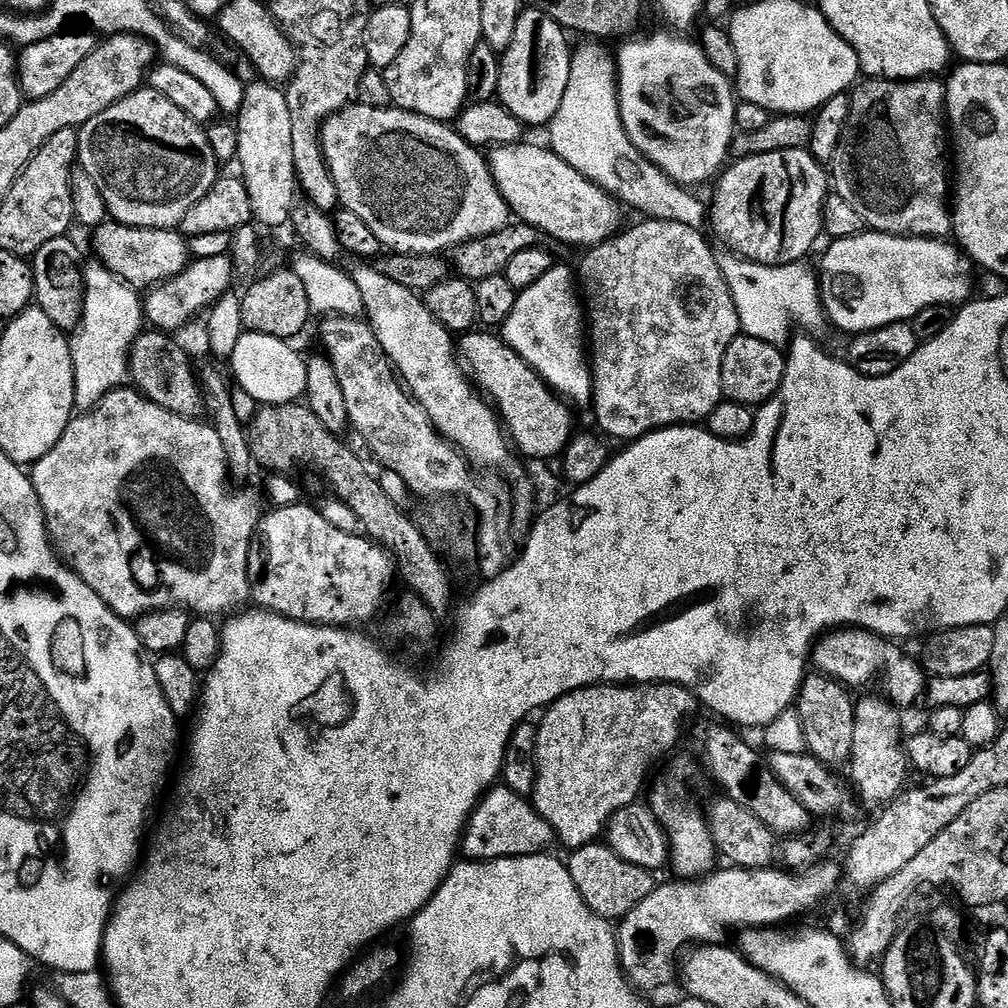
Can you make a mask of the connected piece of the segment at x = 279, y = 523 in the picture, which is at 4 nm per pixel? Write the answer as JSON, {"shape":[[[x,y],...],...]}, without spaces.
{"shape":[[[299,502],[288,505],[285,508],[273,507],[272,513],[265,515],[259,526],[256,528],[256,537],[252,539],[250,554],[248,555],[248,575],[252,579],[251,603],[257,609],[265,612],[276,612],[288,620],[301,620],[304,624],[322,624],[325,626],[364,626],[367,620],[372,620],[376,616],[376,611],[380,608],[380,603],[384,600],[384,595],[388,592],[388,587],[392,584],[392,576],[397,575],[398,568],[391,556],[376,543],[375,540],[364,534],[342,533],[337,527],[330,526],[320,511],[313,509],[306,502]]]}

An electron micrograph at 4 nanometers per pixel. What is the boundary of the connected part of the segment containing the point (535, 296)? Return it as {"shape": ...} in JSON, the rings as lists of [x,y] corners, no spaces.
{"shape":[[[554,266],[549,272],[542,274],[542,278],[534,282],[534,286],[519,293],[514,302],[514,310],[510,310],[510,318],[506,318],[502,326],[502,338],[550,385],[553,392],[573,405],[591,405],[592,365],[586,351],[586,312],[582,307],[582,296],[578,291],[573,269],[571,272],[568,268]]]}

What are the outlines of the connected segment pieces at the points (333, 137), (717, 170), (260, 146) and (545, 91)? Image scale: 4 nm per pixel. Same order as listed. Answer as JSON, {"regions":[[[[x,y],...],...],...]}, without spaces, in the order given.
{"regions":[[[[353,102],[348,107],[343,108],[342,111],[335,112],[329,120],[324,121],[324,129],[320,132],[320,145],[324,151],[330,174],[334,178],[334,186],[338,186],[340,204],[347,211],[358,214],[358,218],[362,218],[362,222],[366,222],[366,226],[370,226],[370,230],[374,230],[378,242],[389,253],[404,253],[416,256],[444,254],[459,246],[462,242],[470,242],[474,238],[494,234],[498,230],[508,227],[510,223],[508,203],[502,198],[502,194],[492,177],[492,172],[488,169],[485,153],[474,145],[467,144],[460,137],[459,131],[443,120],[431,120],[422,114],[407,112],[395,106],[379,108],[378,106],[366,106],[359,102]]],[[[656,32],[653,36],[648,36],[645,40],[629,39],[620,48],[620,53],[615,53],[614,59],[618,69],[618,87],[620,90],[620,113],[626,134],[634,146],[645,156],[654,166],[663,170],[665,176],[676,181],[681,186],[693,186],[692,184],[704,184],[708,179],[719,177],[726,161],[729,159],[732,150],[732,138],[736,135],[736,108],[737,97],[734,95],[734,84],[727,76],[723,76],[714,65],[706,58],[706,54],[701,50],[699,43],[695,39],[687,40],[684,36],[675,36],[672,32]]],[[[265,80],[247,83],[244,89],[242,106],[236,115],[236,130],[238,132],[237,165],[240,164],[240,177],[244,181],[247,193],[250,194],[250,206],[253,219],[261,226],[274,228],[285,226],[291,221],[291,212],[296,206],[295,196],[298,196],[296,171],[294,170],[294,150],[291,149],[291,113],[286,102],[285,91],[277,85]]],[[[525,7],[520,13],[517,20],[517,29],[514,30],[513,41],[500,57],[500,77],[498,78],[498,100],[504,105],[504,109],[510,114],[514,114],[514,118],[518,118],[521,125],[528,126],[528,124],[548,124],[556,120],[558,110],[562,106],[562,98],[566,98],[566,86],[570,86],[570,70],[572,69],[572,53],[574,51],[573,45],[568,45],[570,39],[569,33],[559,24],[554,22],[554,18],[550,18],[550,14],[546,14],[537,8]]]]}

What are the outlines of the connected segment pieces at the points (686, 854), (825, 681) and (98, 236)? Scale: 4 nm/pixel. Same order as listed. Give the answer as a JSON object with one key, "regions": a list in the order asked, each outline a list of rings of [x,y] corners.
{"regions":[[[[680,756],[668,768],[668,773],[652,788],[650,807],[654,818],[664,828],[670,845],[670,868],[680,878],[703,878],[718,864],[716,842],[708,829],[708,818],[703,807],[696,805],[688,783],[696,776],[696,764]]],[[[812,670],[800,683],[800,694],[794,701],[794,708],[800,714],[800,728],[804,731],[804,743],[811,756],[827,766],[847,765],[854,746],[856,700],[853,693],[840,681]]],[[[108,220],[99,225],[92,235],[97,254],[95,257],[137,290],[154,288],[162,281],[174,278],[190,263],[188,240],[171,228],[126,227]]]]}

